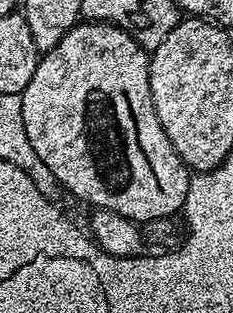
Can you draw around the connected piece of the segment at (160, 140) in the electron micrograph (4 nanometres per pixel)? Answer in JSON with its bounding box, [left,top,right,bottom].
[20,21,190,225]

